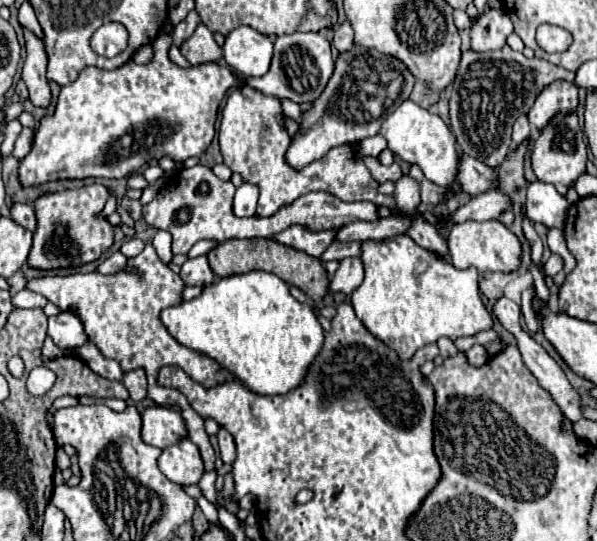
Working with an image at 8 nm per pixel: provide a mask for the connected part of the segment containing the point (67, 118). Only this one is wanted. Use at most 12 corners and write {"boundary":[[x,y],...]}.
{"boundary":[[167,56],[89,66],[19,162],[23,188],[201,156],[239,76]]}

